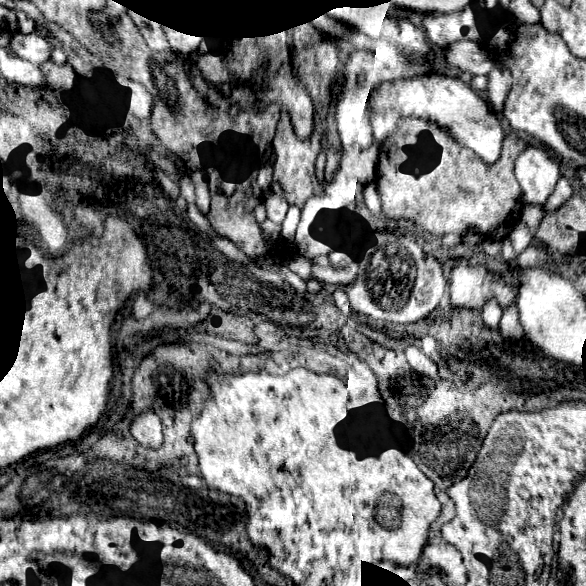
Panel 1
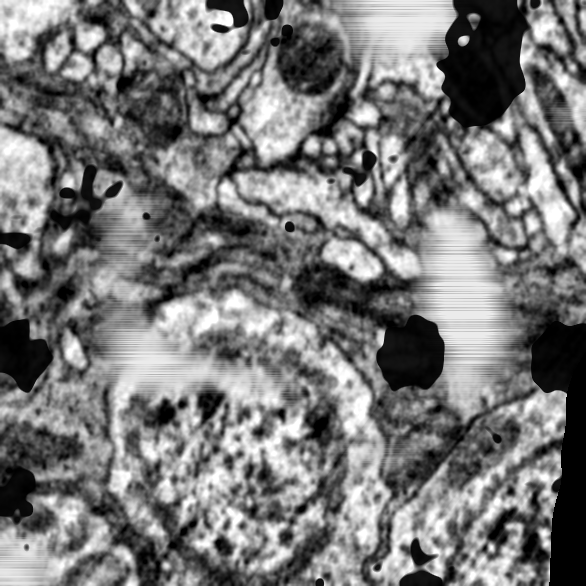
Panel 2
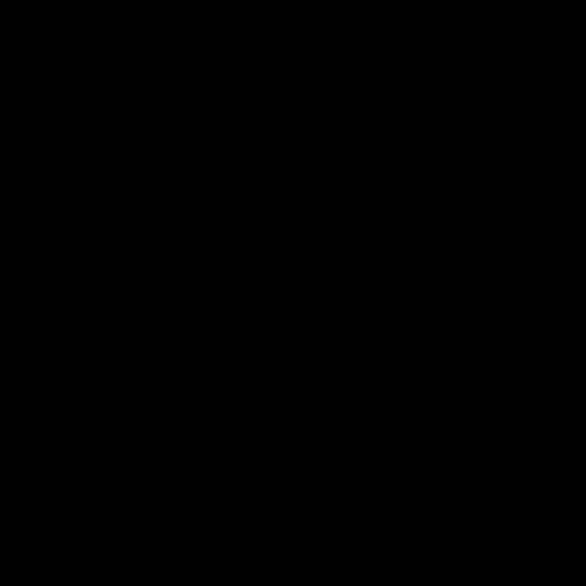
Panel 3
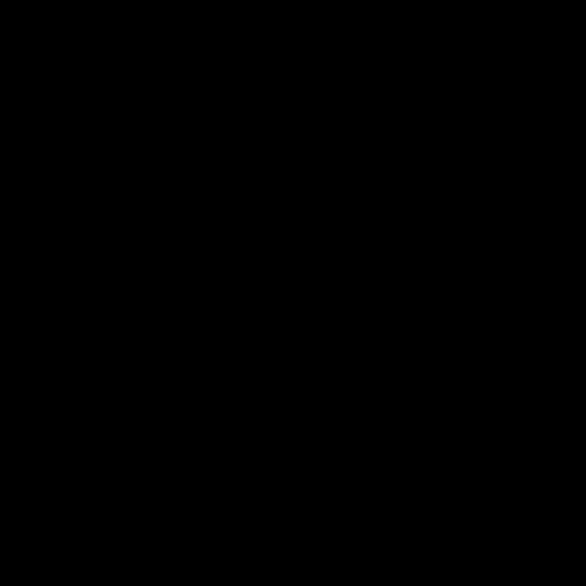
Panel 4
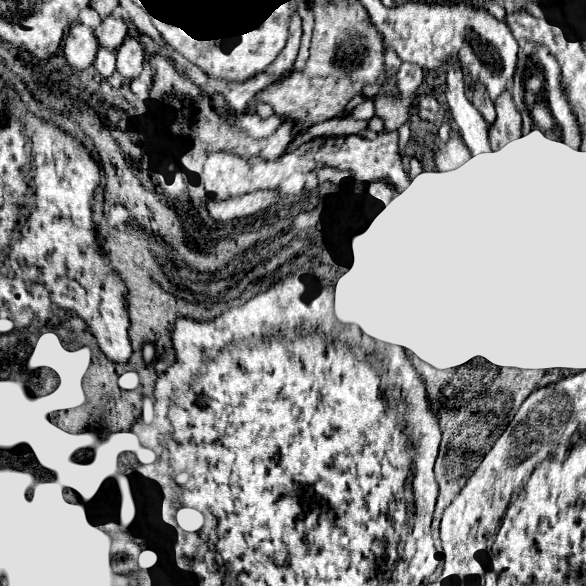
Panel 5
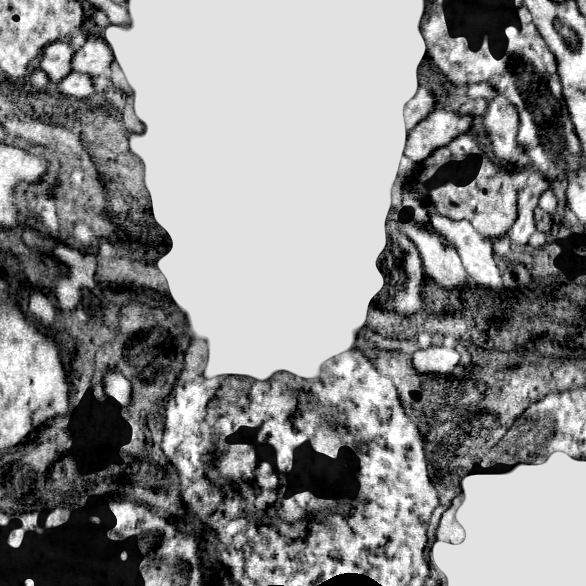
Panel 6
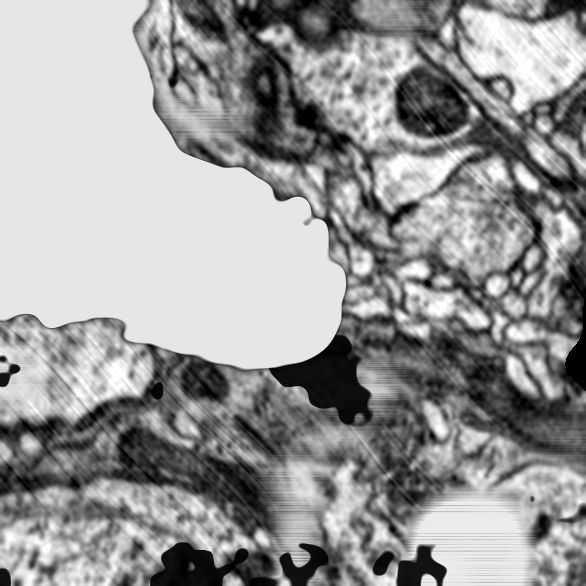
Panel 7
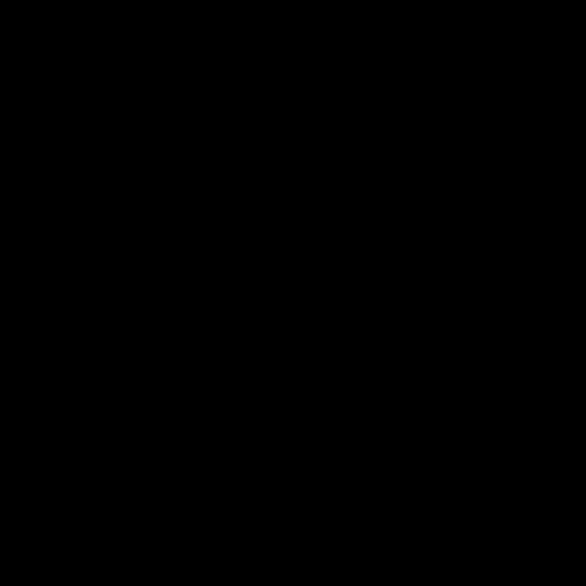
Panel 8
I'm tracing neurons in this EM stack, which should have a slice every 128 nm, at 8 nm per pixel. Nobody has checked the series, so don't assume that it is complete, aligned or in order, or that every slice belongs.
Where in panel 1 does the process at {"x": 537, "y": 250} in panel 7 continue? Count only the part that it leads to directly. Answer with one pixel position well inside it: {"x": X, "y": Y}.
{"x": 532, "y": 215}

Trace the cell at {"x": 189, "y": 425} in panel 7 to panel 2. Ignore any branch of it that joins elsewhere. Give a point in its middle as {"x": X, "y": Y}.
{"x": 75, "y": 354}

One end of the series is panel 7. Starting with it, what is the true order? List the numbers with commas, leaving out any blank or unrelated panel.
7, 1, 6, 2, 5

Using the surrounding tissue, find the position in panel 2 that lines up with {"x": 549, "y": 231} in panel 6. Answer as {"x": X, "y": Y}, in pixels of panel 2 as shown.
{"x": 528, "y": 252}

